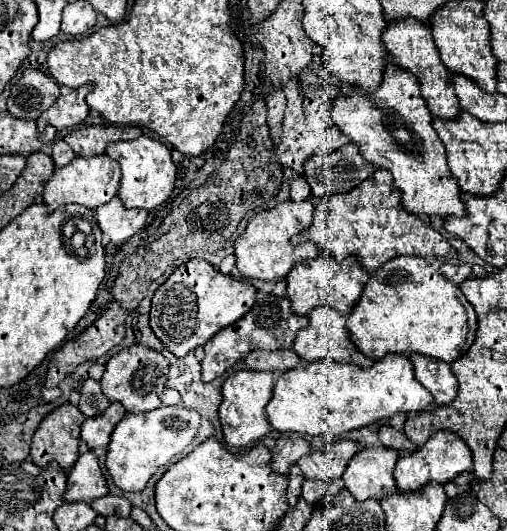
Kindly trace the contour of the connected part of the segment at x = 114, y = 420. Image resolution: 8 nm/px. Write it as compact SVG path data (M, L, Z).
M111 403L101 415L85 419L81 425L81 437L85 439L89 449L105 449L109 445L109 437L115 429L115 425L123 419L125 407L119 403Z

